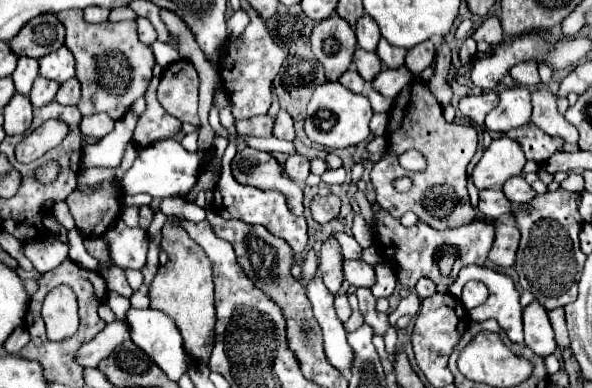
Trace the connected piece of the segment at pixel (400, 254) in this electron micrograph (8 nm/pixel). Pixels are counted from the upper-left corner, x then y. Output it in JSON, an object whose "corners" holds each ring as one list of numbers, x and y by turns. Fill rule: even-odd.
{"corners":[[373,203,371,211,373,211,373,229,375,229,377,245,381,245,383,237,387,237,383,255,387,257,387,261,391,261,395,271,399,265,399,273,395,275,397,281,403,285,403,289,413,289,421,277,431,279,435,285,449,287,451,283,455,283,461,267,485,265,487,261,487,253,493,243,493,227,485,219,479,219,473,225,437,231,421,221,417,221,413,227,405,227,401,225,399,219,389,217,389,213,379,203]]}

